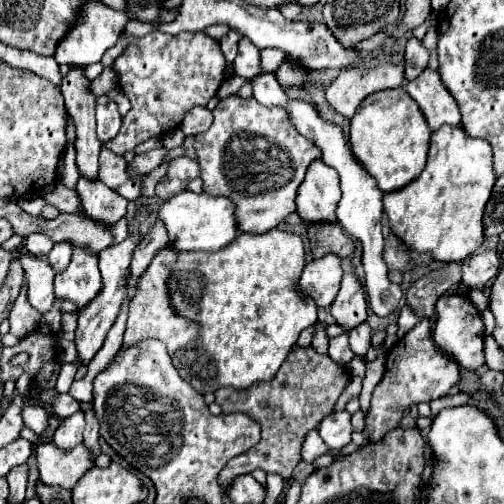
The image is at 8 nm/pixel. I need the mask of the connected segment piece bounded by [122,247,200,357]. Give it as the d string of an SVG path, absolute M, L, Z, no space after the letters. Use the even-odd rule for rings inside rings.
M166 247L166 249L158 251L154 255L150 267L138 279L136 295L130 299L130 305L128 305L128 323L126 323L126 331L124 331L122 349L134 347L136 343L142 343L144 339L158 339L166 345L168 355L174 357L178 349L186 347L190 341L194 341L198 337L200 323L190 321L184 315L178 315L176 309L172 307L168 281L170 281L170 269L176 263L176 255L178 255L178 251L174 247Z

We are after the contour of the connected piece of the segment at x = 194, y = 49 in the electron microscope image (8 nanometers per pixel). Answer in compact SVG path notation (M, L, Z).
M154 31L142 39L130 39L126 51L116 57L112 71L118 75L118 85L130 99L132 109L122 117L120 133L104 143L106 149L124 157L136 145L150 137L174 131L184 113L194 105L206 105L218 91L224 75L224 55L216 39L206 33L196 35L166 35Z

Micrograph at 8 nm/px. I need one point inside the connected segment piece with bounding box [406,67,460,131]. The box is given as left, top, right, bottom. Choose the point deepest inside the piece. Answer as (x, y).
(427, 89)

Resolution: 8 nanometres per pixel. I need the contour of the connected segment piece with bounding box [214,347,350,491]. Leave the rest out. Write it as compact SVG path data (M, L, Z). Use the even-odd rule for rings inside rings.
M294 347L286 361L282 363L276 377L268 383L254 383L248 389L236 391L230 387L224 387L216 391L216 403L222 407L222 413L244 413L252 417L260 427L264 429L262 439L258 445L254 445L250 451L234 457L218 475L220 487L228 491L230 483L246 473L252 473L254 469L264 469L266 473L278 473L280 477L288 479L292 475L292 469L300 463L300 449L304 443L304 437L310 429L316 429L320 421L332 413L338 397L342 395L344 387L348 385L350 371L344 365L334 363L328 355L316 353L312 347ZM268 421L268 429L266 429ZM268 443L268 451L266 451Z

